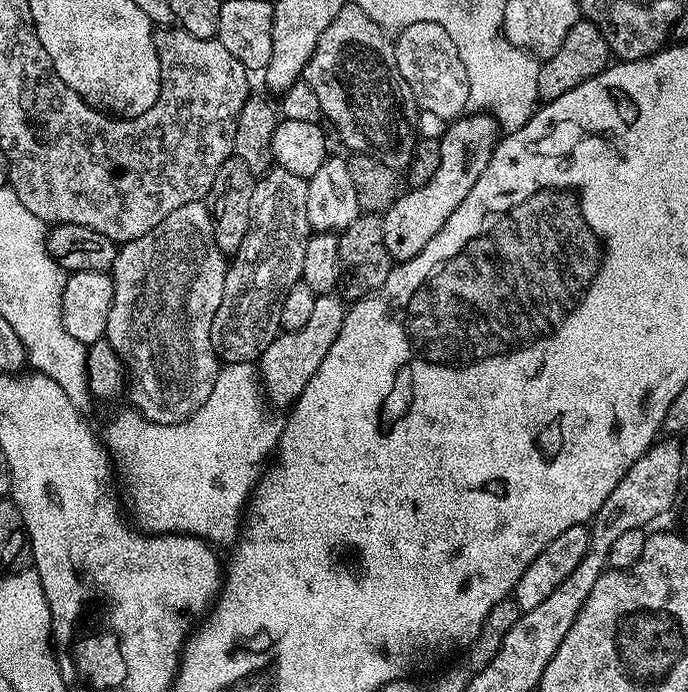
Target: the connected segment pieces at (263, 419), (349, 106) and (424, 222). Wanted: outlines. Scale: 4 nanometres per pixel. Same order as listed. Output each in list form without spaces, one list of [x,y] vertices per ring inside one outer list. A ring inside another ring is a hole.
[[[249,362],[224,364],[216,375],[210,398],[198,406],[194,415],[177,424],[155,424],[135,410],[118,413],[102,431],[102,443],[111,459],[120,463],[135,523],[148,534],[182,532],[216,546],[235,545],[242,532],[242,517],[269,463],[268,452],[275,453],[280,442],[282,420],[271,410],[262,395],[257,365]]]
[[[345,2],[338,10],[334,22],[322,30],[302,79],[314,90],[321,117],[332,120],[349,153],[372,156],[397,170],[410,166],[418,139],[416,99],[398,70],[393,37],[362,6]]]
[[[487,112],[465,114],[449,123],[440,137],[440,165],[434,170],[434,178],[430,178],[422,186],[409,187],[401,191],[396,201],[383,213],[384,233],[386,234],[386,250],[393,261],[412,260],[446,226],[446,218],[462,206],[462,198],[470,194],[474,182],[478,182],[482,170],[486,170],[486,162],[490,162],[492,151],[501,139],[502,129],[496,117]]]

